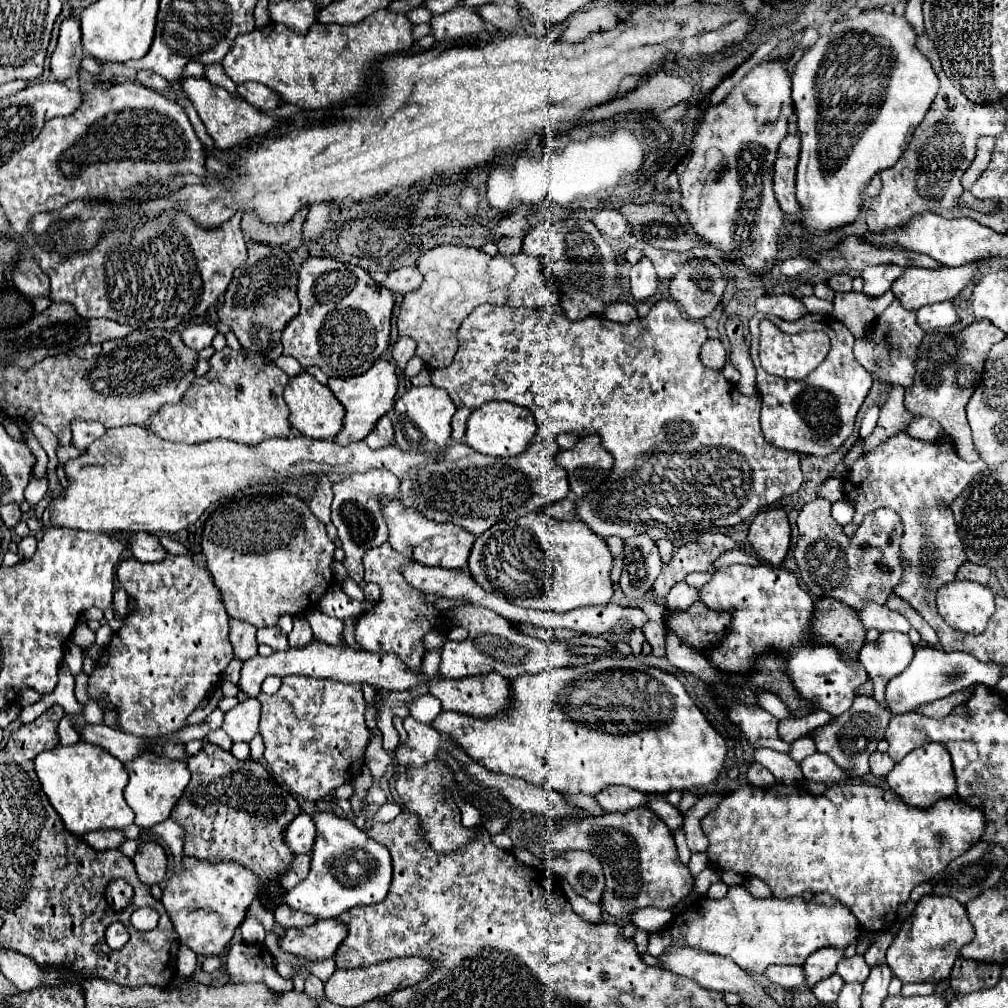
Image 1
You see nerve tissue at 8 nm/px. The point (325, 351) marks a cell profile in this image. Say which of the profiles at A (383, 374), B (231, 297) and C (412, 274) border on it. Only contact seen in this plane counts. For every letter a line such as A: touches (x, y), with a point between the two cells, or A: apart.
A: touches (356, 375)
B: touches (293, 316)
C: touches (388, 289)

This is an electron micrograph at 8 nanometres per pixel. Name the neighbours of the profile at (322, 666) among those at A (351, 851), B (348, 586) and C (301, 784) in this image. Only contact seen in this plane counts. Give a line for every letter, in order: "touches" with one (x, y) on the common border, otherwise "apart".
A: apart
B: apart
C: touches (322, 680)

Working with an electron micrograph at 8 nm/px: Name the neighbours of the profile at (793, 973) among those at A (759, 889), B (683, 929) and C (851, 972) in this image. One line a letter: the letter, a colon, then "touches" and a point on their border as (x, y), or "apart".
A: apart
B: touches (780, 964)
C: apart

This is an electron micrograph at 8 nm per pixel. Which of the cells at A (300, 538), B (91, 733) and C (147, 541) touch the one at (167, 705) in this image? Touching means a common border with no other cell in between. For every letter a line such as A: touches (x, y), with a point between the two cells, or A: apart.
A: touches (219, 592)
B: touches (134, 736)
C: touches (150, 562)

